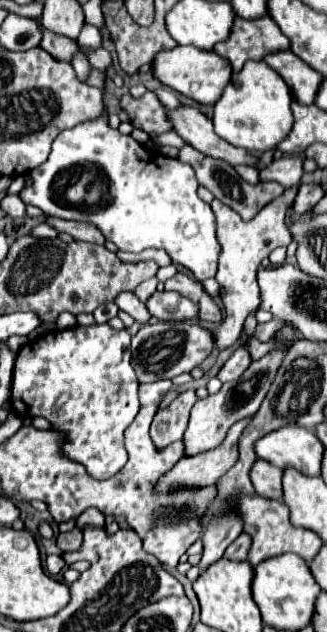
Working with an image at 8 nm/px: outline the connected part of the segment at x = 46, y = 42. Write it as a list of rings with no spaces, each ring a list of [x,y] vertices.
[[[40,27],[40,29],[42,29],[40,47],[44,51],[48,51],[50,55],[54,55],[56,59],[70,61],[72,55],[78,51],[78,47],[70,39],[64,39],[64,35],[56,35],[54,31],[44,31],[44,27]]]

